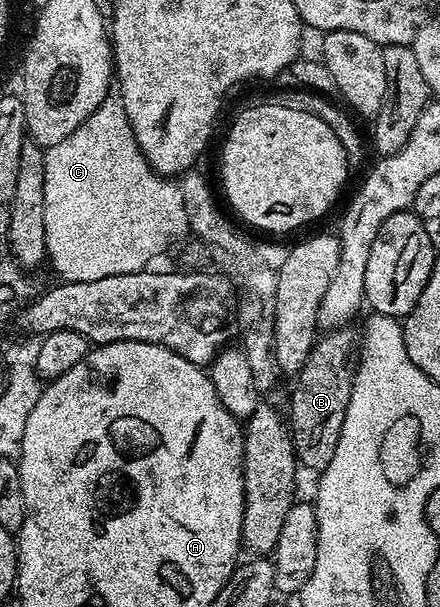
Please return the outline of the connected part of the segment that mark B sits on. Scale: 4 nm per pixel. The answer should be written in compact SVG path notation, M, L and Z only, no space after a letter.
M343 327L323 334L315 342L304 367L294 379L296 383L290 397L288 424L293 436L294 455L305 470L324 470L335 455L348 399L351 398L352 360L358 347L357 336L351 331L351 328Z

